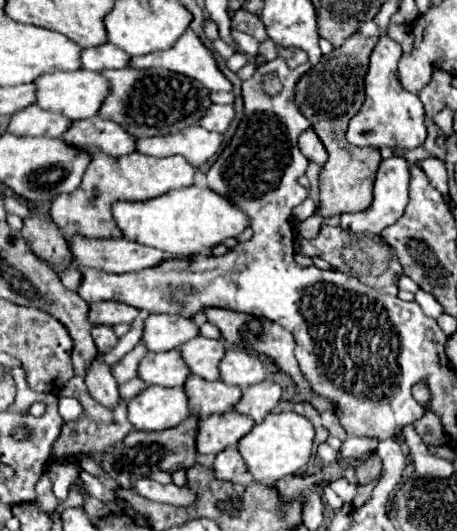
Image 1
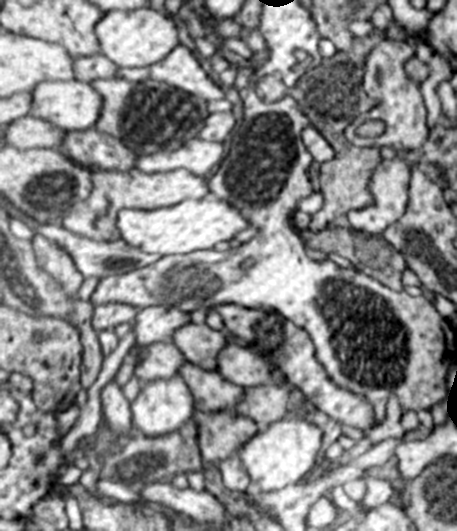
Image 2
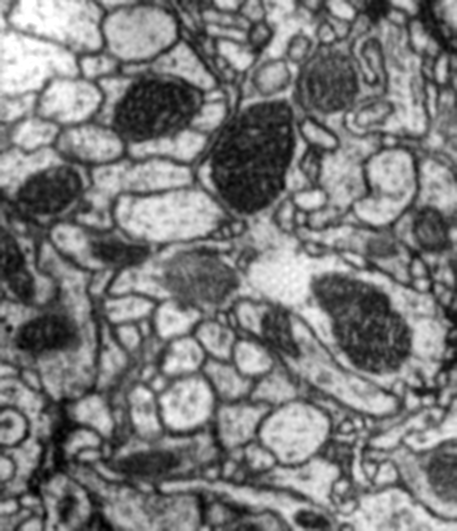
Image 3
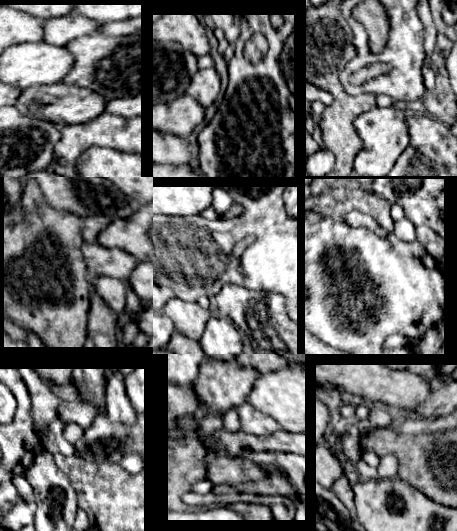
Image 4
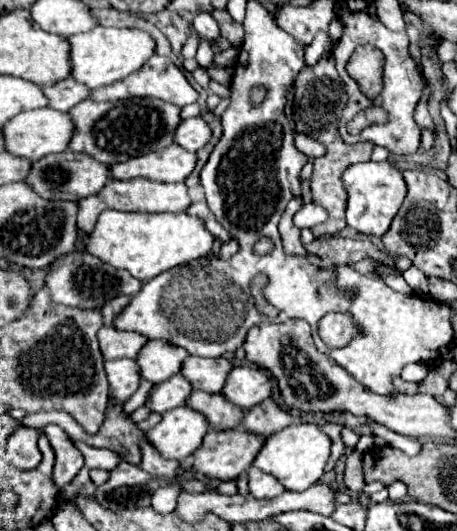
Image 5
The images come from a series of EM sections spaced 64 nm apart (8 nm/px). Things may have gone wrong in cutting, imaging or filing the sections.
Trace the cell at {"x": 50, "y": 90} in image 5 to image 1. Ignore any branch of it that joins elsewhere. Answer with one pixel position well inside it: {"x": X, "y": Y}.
{"x": 109, "y": 56}

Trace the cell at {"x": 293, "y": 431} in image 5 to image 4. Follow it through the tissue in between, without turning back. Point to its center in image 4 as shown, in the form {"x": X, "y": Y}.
{"x": 293, "y": 400}

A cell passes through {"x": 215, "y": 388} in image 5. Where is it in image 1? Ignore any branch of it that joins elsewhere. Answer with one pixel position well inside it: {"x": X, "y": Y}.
{"x": 204, "y": 356}

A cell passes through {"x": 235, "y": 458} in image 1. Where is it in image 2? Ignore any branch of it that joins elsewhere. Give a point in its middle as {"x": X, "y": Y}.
{"x": 234, "y": 477}

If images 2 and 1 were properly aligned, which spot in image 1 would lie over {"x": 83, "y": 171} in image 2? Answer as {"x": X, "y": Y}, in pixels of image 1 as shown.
{"x": 75, "y": 160}

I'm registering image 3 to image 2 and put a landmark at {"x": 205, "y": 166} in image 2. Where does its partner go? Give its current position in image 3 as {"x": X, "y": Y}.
{"x": 198, "y": 153}

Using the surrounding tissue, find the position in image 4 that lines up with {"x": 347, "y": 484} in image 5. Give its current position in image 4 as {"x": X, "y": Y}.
{"x": 340, "y": 454}

